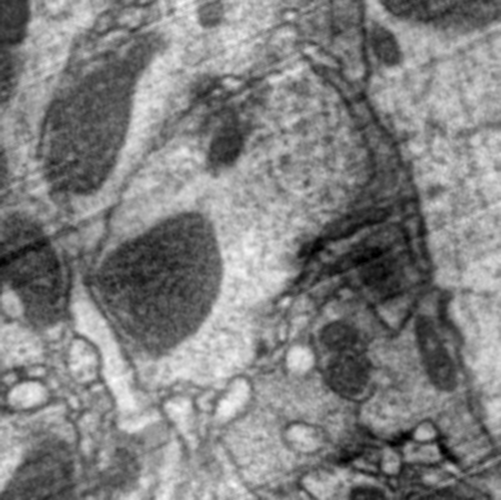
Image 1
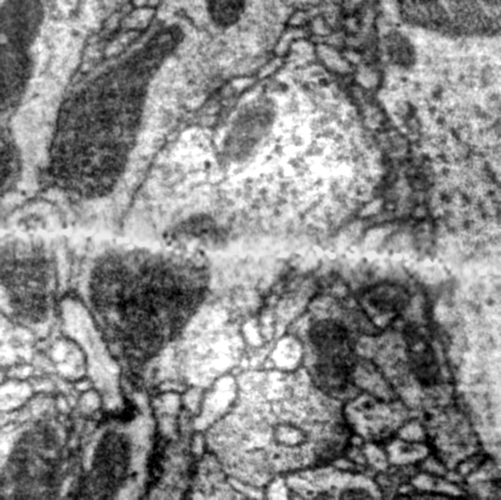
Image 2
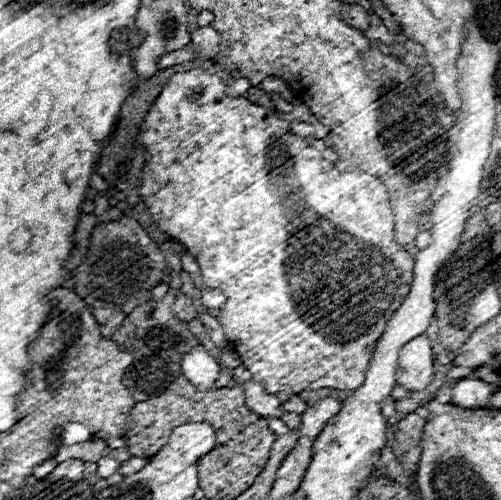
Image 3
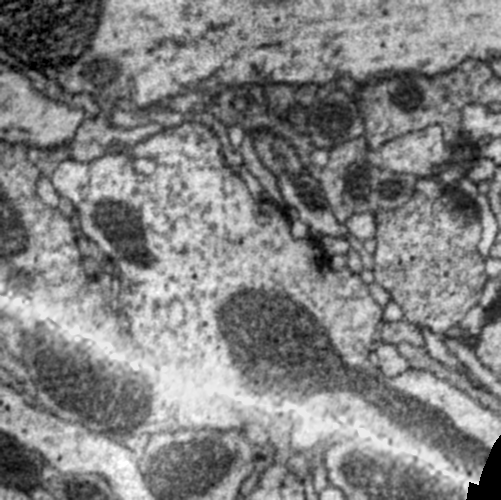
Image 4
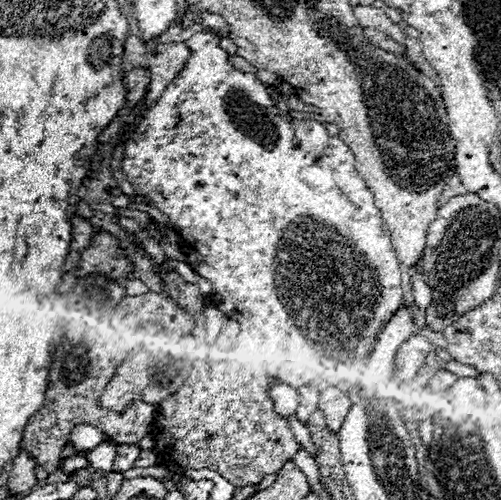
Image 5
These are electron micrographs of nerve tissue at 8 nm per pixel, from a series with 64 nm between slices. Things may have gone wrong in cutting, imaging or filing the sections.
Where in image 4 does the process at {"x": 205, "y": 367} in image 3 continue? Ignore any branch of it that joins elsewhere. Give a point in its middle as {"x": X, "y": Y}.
{"x": 364, "y": 227}

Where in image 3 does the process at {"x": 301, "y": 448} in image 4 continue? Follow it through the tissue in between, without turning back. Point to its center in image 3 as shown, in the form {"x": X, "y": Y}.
{"x": 415, "y": 372}

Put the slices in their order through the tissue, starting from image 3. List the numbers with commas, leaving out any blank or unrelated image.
3, 1, 2, 5, 4

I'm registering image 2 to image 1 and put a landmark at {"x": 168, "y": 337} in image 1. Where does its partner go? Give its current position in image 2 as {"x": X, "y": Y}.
{"x": 156, "y": 337}

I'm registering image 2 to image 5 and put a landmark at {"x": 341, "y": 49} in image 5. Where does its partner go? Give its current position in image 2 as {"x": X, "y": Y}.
{"x": 162, "y": 52}

